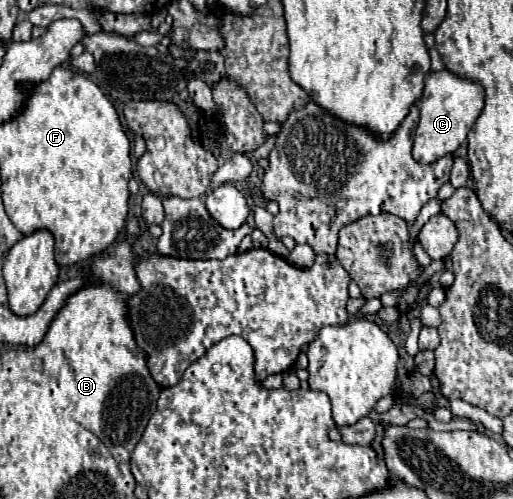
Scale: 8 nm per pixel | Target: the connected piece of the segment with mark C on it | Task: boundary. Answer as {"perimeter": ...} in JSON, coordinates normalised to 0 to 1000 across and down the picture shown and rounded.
{"perimeter":[[[873,140],[838,144],[827,160],[827,188],[815,208],[819,240],[803,297],[807,321],[815,321],[819,329],[842,329],[869,309],[885,309],[897,297],[897,289],[908,285],[908,269],[940,216],[943,216],[940,172],[928,172],[928,164],[889,156]]]}

